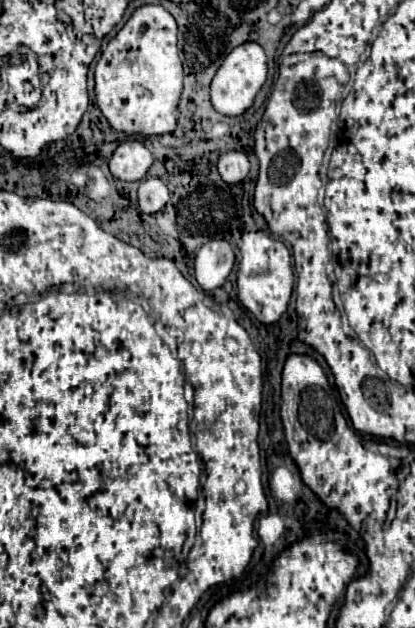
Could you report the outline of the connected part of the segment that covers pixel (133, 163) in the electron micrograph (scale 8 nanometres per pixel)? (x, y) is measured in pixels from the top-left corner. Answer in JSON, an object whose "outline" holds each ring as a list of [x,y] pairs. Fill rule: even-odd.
{"outline":[[[126,140],[117,146],[109,160],[111,174],[121,182],[141,180],[153,164],[151,152],[137,140]]]}

